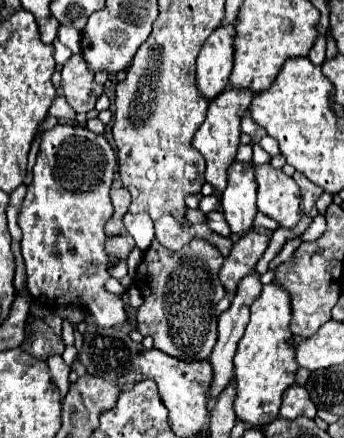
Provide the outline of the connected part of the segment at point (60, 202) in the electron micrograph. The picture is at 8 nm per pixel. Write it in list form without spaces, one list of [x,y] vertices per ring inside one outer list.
[[[57,124],[41,138],[37,162],[33,166],[33,182],[27,186],[27,196],[21,206],[19,226],[23,230],[21,252],[27,268],[27,288],[31,296],[47,306],[83,306],[93,322],[101,328],[115,328],[127,322],[127,310],[121,296],[105,290],[105,282],[111,278],[109,268],[121,258],[105,250],[107,236],[103,226],[113,216],[113,204],[109,188],[117,172],[117,156],[103,134],[95,134],[85,126]]]

